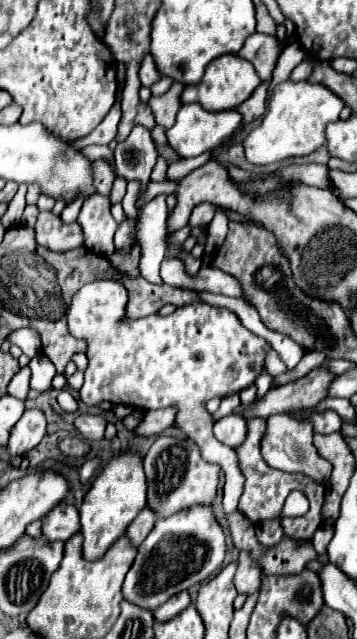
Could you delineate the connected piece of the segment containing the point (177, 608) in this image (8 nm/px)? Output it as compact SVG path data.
M180 592L180 594L174 594L164 606L156 608L154 610L154 618L158 622L168 622L172 620L176 614L180 614L184 608L188 608L190 604L190 594L188 592Z

